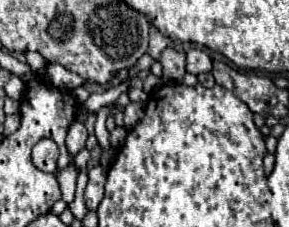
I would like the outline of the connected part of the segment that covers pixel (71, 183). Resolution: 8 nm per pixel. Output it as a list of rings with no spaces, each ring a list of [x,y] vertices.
[[[69,164],[69,166],[63,168],[63,170],[57,170],[55,176],[57,176],[59,188],[61,188],[63,200],[65,200],[65,202],[71,202],[71,198],[73,198],[73,194],[75,194],[75,182],[77,182],[77,168],[75,168],[75,164]]]

